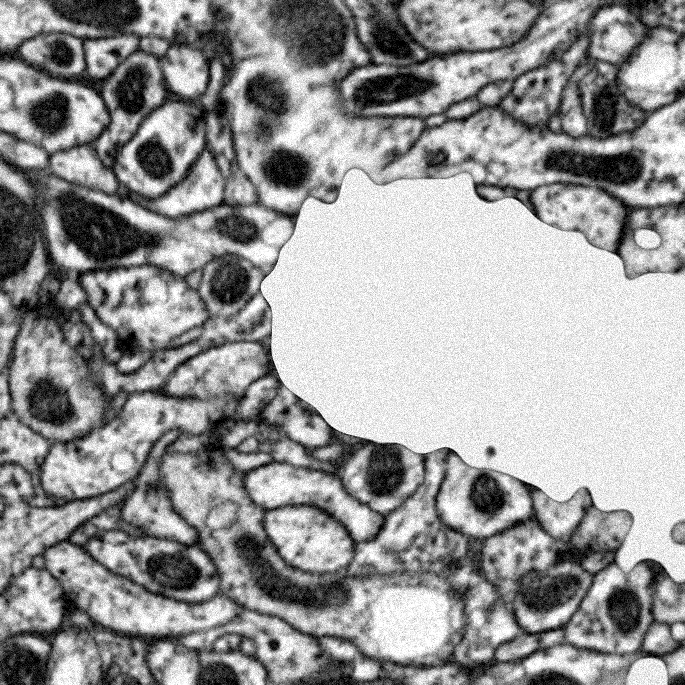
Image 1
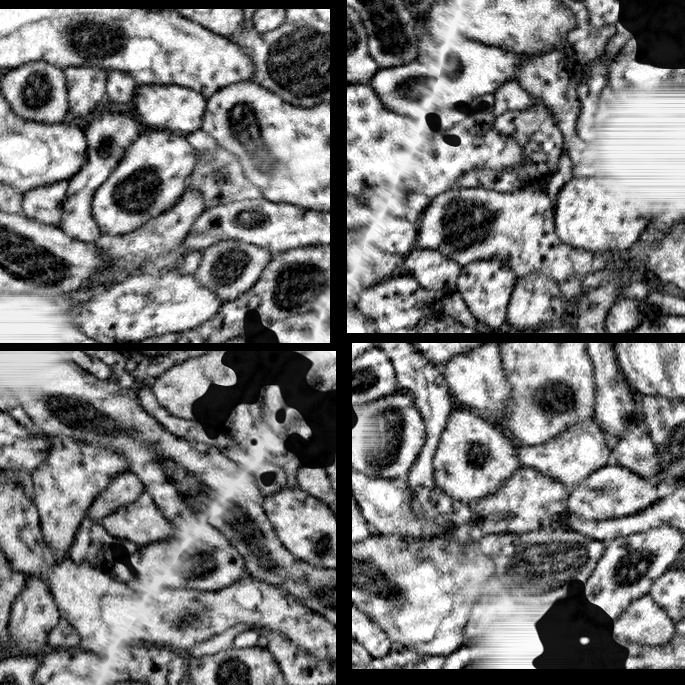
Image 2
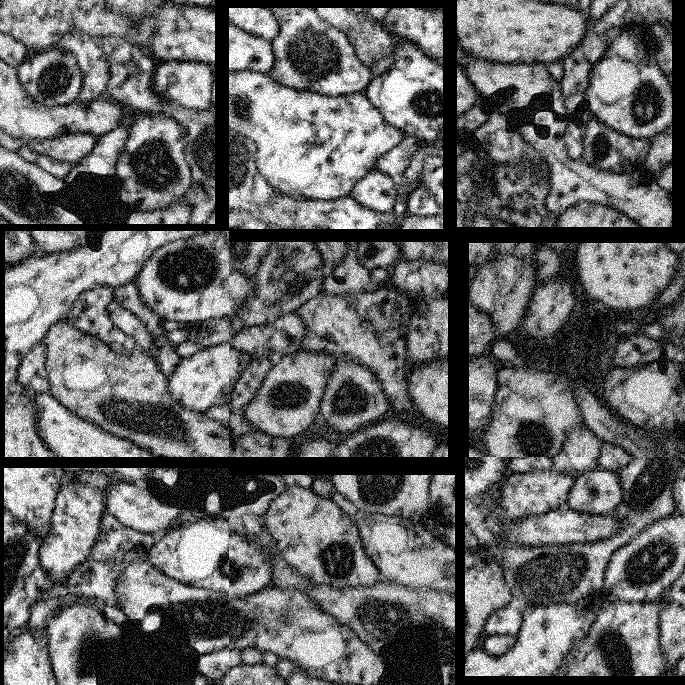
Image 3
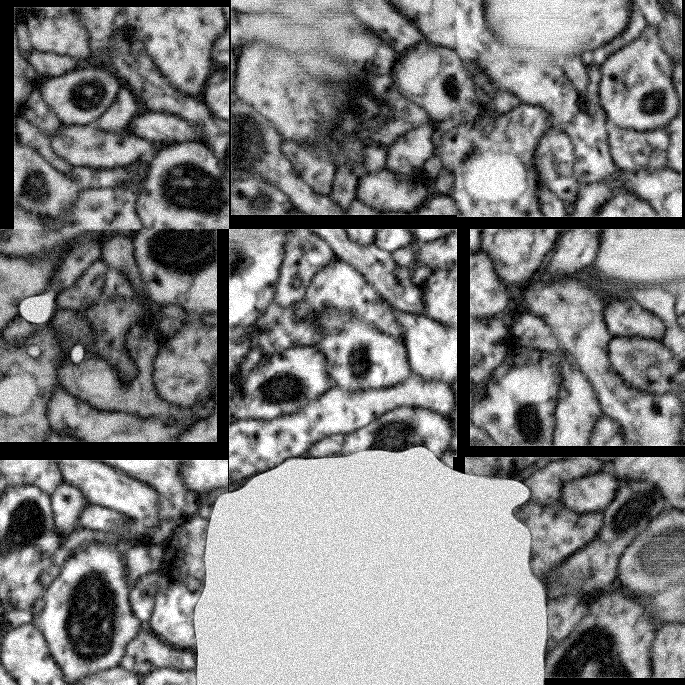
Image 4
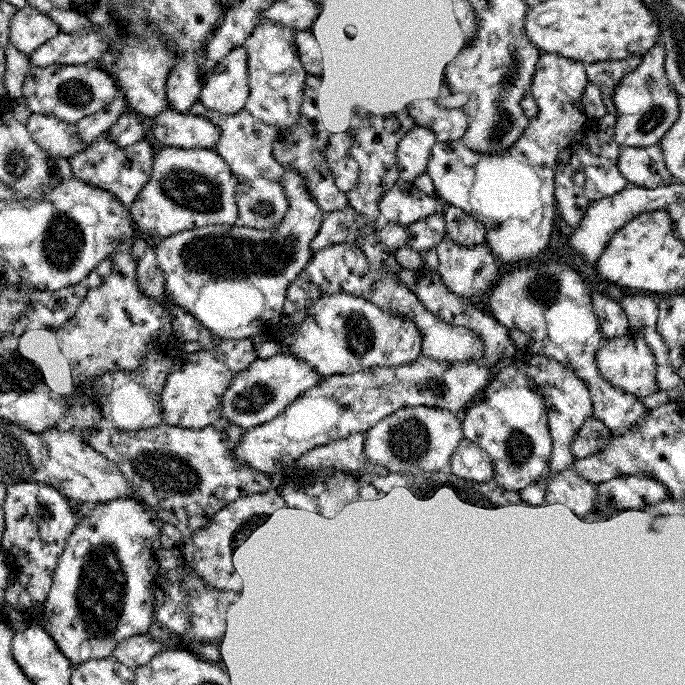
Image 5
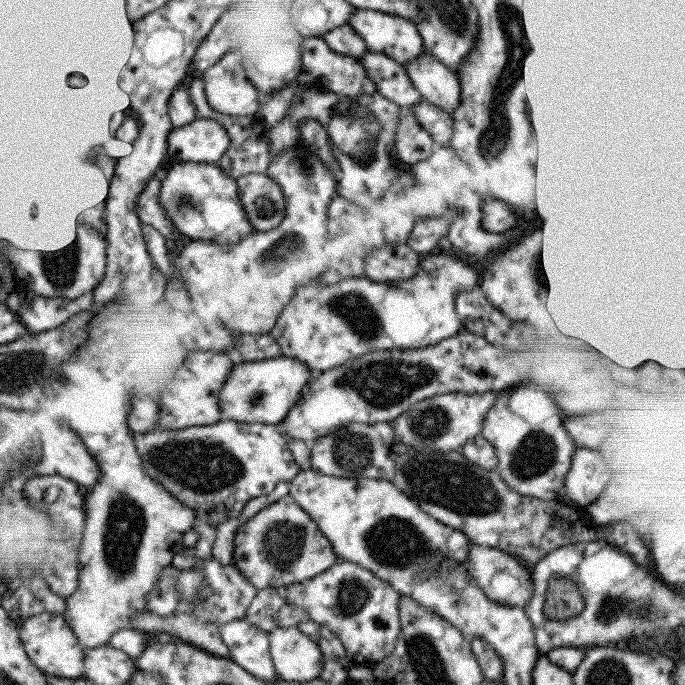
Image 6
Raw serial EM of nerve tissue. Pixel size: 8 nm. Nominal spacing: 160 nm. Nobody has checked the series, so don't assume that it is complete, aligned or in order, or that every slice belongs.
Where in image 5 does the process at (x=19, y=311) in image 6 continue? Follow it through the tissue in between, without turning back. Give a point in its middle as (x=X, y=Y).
(x=49, y=310)

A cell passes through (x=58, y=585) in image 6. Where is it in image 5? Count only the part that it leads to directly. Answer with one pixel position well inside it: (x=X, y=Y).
(x=37, y=520)

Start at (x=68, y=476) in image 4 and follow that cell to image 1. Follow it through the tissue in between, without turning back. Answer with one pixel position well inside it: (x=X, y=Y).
(x=148, y=508)

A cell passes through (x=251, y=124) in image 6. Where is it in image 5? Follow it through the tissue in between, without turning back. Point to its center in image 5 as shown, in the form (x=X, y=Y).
(x=246, y=145)

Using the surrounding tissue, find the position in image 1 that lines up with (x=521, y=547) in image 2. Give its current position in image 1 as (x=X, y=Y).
(x=526, y=571)

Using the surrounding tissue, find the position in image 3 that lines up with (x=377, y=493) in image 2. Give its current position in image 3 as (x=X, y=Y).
(x=371, y=531)

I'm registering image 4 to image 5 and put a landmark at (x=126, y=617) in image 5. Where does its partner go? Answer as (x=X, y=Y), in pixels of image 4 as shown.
(x=126, y=619)

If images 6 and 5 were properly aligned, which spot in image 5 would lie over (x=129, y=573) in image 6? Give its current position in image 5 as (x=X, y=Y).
(x=120, y=578)

